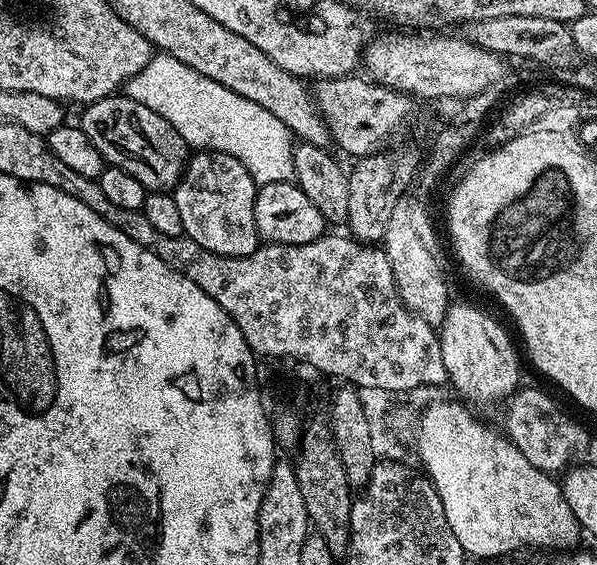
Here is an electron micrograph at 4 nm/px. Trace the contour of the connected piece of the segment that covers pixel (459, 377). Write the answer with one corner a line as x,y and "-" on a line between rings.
450,304
439,327
443,367
447,367
448,384
457,388
456,396
477,405
504,402
519,388
521,365
517,362
517,349
509,333
489,313
473,305

